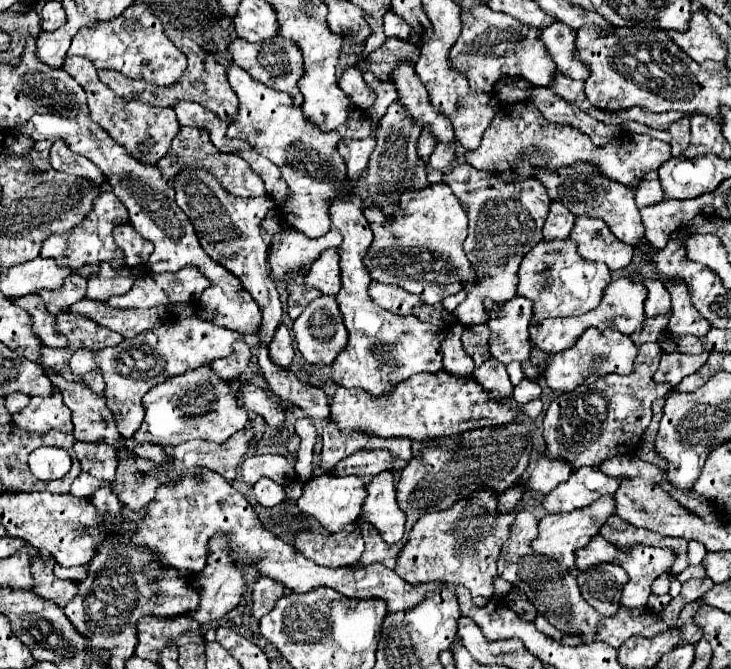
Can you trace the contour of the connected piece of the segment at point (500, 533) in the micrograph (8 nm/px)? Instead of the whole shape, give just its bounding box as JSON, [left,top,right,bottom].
[396,489,514,605]

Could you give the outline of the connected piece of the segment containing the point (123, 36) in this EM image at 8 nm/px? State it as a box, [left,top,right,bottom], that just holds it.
[68,3,186,85]

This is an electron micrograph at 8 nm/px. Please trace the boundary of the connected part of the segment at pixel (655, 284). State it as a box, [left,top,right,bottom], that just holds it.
[632,275,670,317]

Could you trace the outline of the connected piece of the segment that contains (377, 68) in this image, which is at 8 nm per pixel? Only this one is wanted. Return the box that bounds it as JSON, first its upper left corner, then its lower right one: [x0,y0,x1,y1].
[356,37,420,81]

